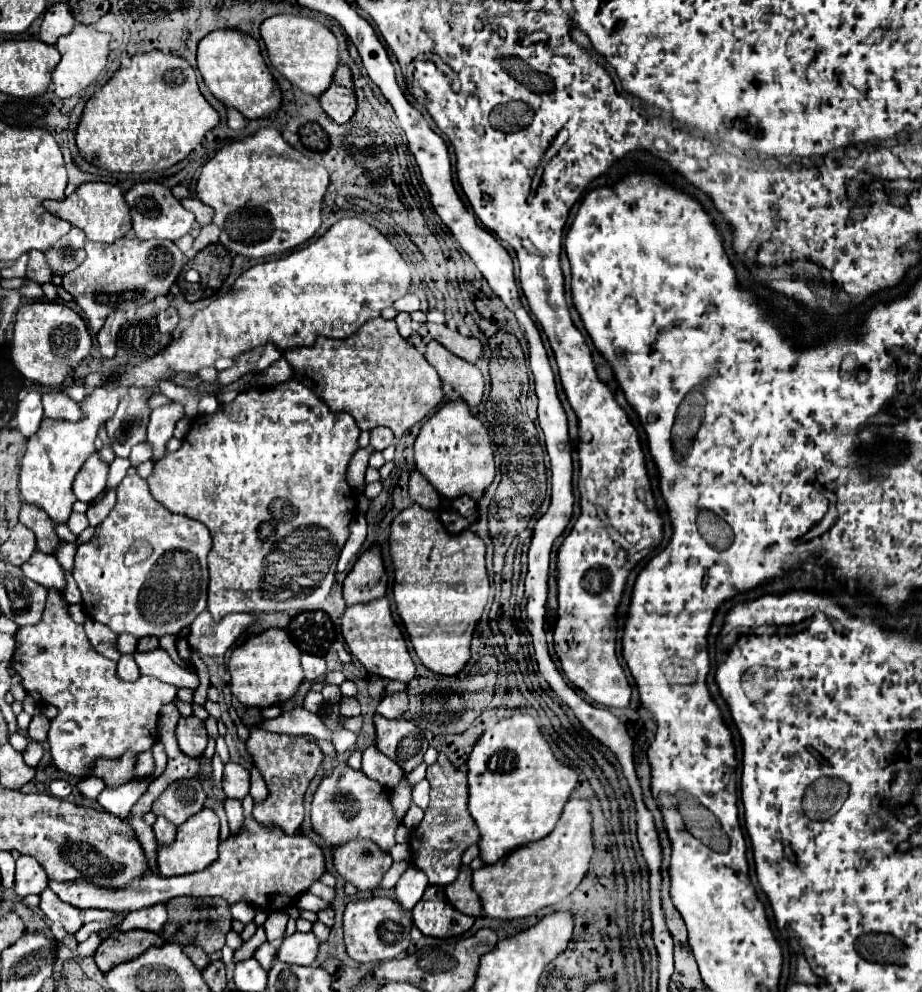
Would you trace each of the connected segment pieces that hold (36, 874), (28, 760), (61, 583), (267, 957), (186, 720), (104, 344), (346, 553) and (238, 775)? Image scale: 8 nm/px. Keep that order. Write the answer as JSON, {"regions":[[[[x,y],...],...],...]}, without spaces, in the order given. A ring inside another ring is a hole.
{"regions":[[[[19,856],[17,870],[15,870],[17,896],[25,898],[27,894],[39,894],[45,888],[47,888],[47,874],[39,866],[39,862],[33,860],[31,856]]],[[[29,742],[27,750],[23,752],[23,760],[25,760],[25,764],[29,764],[29,766],[35,768],[35,766],[39,764],[41,756],[43,756],[43,748],[41,748],[41,744],[39,744],[39,742]]],[[[35,550],[33,556],[21,566],[21,570],[27,578],[45,588],[57,588],[57,590],[65,588],[65,576],[61,564],[57,564],[55,556],[49,556],[41,550]]],[[[263,942],[257,950],[255,950],[255,958],[261,962],[261,966],[265,968],[265,970],[269,970],[271,968],[271,962],[275,960],[275,954],[277,954],[277,946],[273,946],[271,942]]],[[[181,716],[175,728],[175,736],[179,742],[179,748],[187,756],[201,756],[207,746],[207,730],[203,720],[197,716]]],[[[117,310],[117,312],[111,312],[111,316],[105,320],[101,332],[97,334],[97,340],[99,340],[99,346],[101,346],[101,354],[105,358],[113,358],[115,356],[115,336],[121,328],[121,324],[125,322],[125,312]]],[[[359,514],[351,524],[349,524],[349,538],[341,550],[341,556],[339,556],[339,564],[337,564],[336,569],[339,572],[347,570],[347,564],[357,558],[363,542],[365,542],[365,536],[367,536],[367,522],[365,518]]],[[[225,764],[223,770],[223,792],[227,798],[243,800],[249,794],[249,772],[239,764]]]]}

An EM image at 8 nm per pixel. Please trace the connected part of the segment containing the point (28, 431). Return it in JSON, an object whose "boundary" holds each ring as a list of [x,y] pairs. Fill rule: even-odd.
{"boundary":[[[31,390],[25,394],[25,398],[19,402],[17,408],[17,426],[23,436],[31,436],[37,432],[39,424],[43,420],[43,406],[41,406],[41,394],[37,390]]]}

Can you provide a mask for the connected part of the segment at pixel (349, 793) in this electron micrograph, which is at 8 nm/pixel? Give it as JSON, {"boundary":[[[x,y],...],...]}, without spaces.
{"boundary":[[[339,764],[327,778],[323,778],[313,794],[311,828],[331,850],[353,838],[369,838],[389,854],[395,846],[397,826],[399,820],[391,806],[391,792],[367,778],[361,770],[351,770],[347,764]]]}

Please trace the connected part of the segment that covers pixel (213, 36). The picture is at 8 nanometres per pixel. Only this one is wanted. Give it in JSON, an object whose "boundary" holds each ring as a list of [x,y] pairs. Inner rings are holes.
{"boundary":[[[213,30],[201,38],[197,46],[197,68],[211,94],[227,108],[239,110],[247,120],[261,118],[281,104],[281,90],[261,56],[259,44],[239,30]]]}

